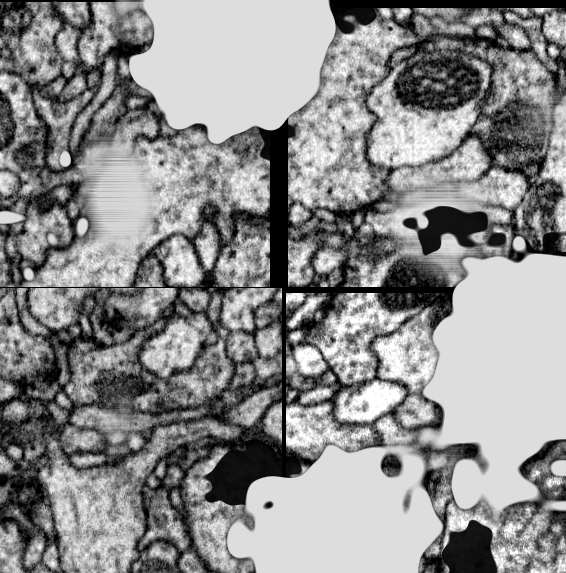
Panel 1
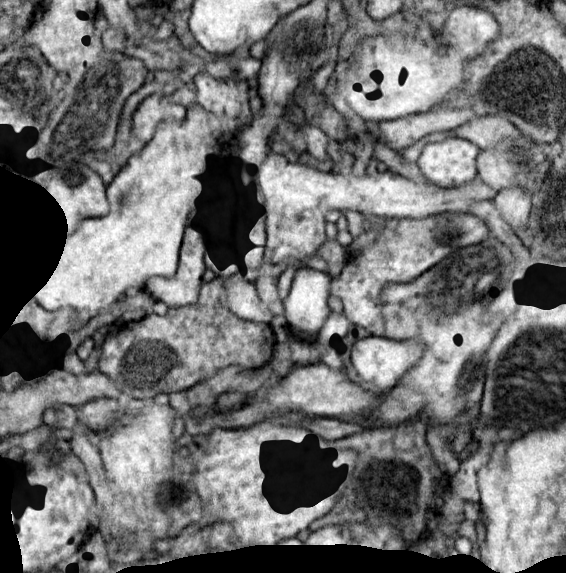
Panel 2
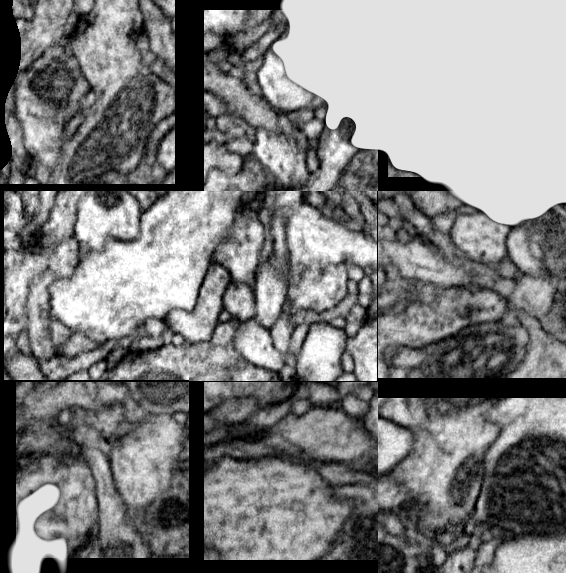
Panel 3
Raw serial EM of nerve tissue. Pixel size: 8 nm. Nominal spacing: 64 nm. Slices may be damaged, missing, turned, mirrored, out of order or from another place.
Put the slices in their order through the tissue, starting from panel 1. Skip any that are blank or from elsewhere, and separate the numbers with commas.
1, 2, 3

